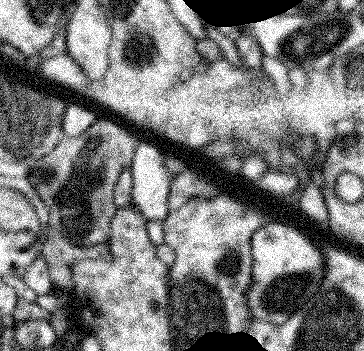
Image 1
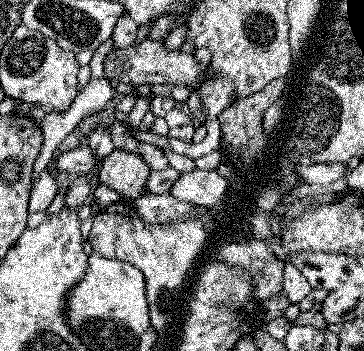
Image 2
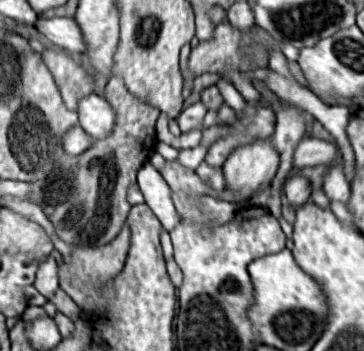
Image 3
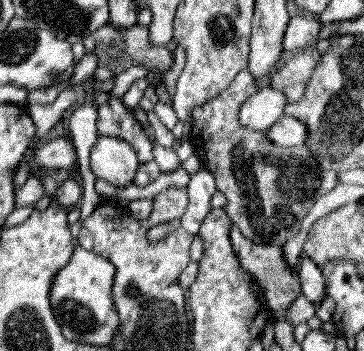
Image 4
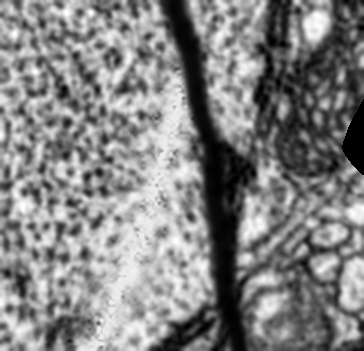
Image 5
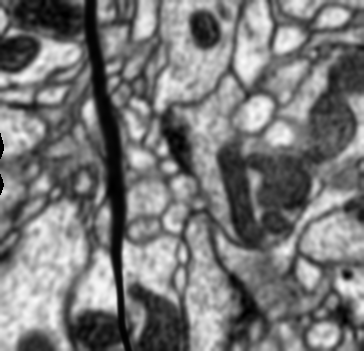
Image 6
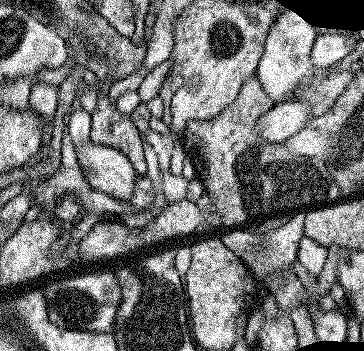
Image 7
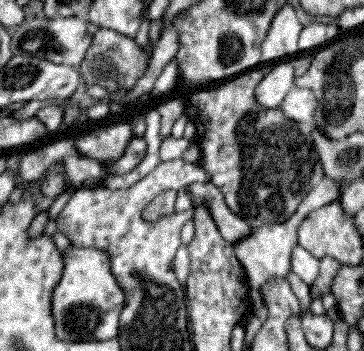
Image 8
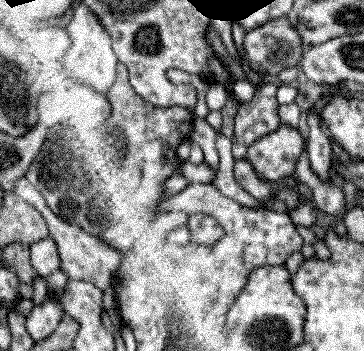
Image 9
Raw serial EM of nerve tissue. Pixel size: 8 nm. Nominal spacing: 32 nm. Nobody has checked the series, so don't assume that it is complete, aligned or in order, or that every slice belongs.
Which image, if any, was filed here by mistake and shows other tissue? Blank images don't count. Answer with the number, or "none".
5

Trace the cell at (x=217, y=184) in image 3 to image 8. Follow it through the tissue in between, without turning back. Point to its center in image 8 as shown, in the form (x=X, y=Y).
(x=136, y=149)

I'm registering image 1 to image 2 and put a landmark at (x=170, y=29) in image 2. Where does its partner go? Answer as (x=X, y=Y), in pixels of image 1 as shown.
(x=207, y=50)

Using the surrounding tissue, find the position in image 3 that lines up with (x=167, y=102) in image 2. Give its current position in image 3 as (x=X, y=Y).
(x=206, y=92)

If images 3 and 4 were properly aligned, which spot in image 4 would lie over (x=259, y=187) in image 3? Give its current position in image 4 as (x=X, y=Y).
(x=105, y=185)

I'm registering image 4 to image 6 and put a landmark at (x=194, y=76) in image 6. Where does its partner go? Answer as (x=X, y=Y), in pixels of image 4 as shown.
(x=209, y=78)

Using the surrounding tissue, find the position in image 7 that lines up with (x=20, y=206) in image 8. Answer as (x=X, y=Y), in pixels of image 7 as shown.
(x=35, y=227)

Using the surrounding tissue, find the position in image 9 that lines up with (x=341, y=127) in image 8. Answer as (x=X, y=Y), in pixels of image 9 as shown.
(x=14, y=131)

